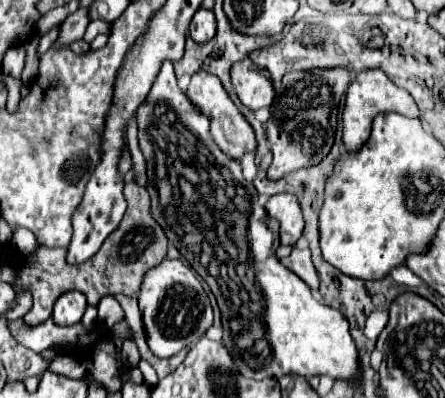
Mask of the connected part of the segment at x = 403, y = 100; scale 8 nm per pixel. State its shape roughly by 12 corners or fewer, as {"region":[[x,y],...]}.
{"region":[[382,69],[360,71],[342,113],[346,149],[360,149],[382,111],[418,117]]}

